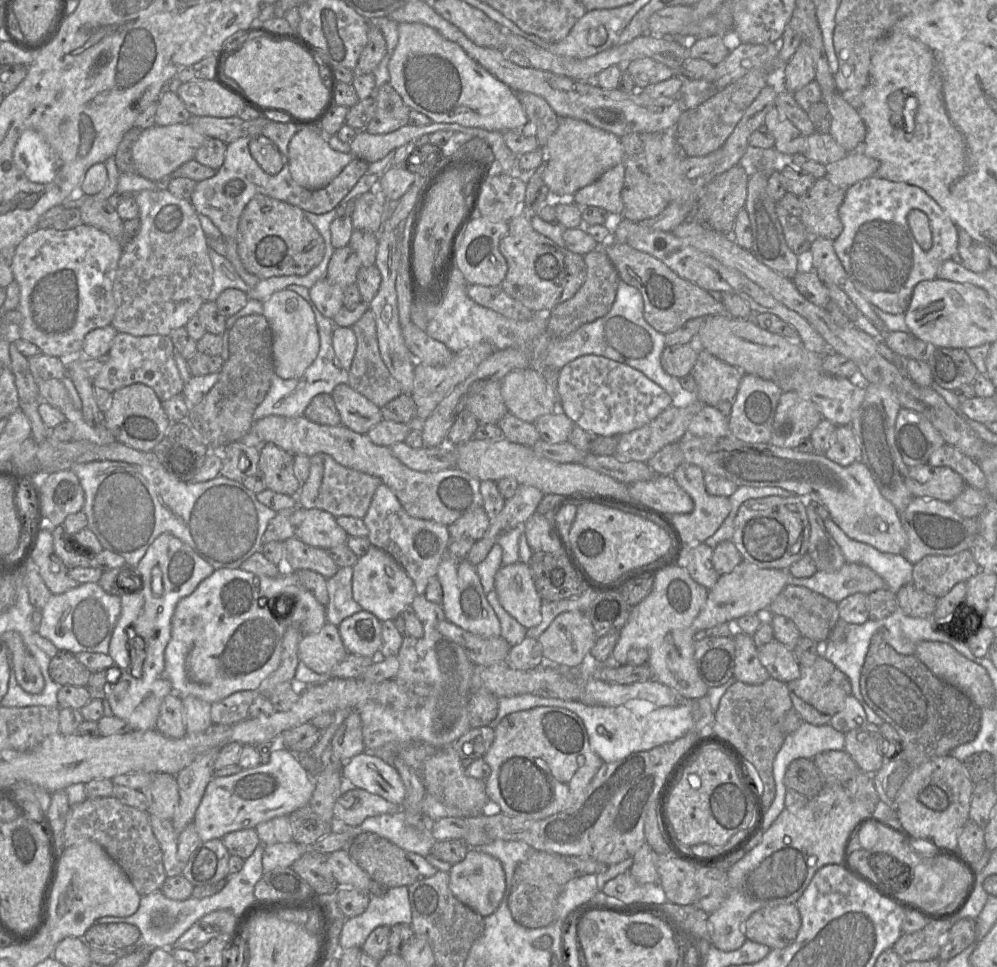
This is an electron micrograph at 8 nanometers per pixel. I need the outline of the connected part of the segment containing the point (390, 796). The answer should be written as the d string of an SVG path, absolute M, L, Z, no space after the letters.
M362 752L344 763L341 772L347 786L364 789L398 806L405 799L405 787L396 768L371 752Z

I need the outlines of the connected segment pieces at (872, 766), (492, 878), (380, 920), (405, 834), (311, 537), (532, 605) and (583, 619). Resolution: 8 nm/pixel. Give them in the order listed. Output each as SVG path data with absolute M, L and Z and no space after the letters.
M868 723L845 734L844 750L850 755L860 771L875 774L885 763L880 752L882 734L879 726Z
M469 848L465 859L454 864L449 871L449 888L452 894L483 917L491 915L499 907L505 886L505 872L501 862L475 848Z
M408 887L390 888L382 897L371 896L369 905L362 914L347 918L339 937L340 950L362 948L370 933L379 926L411 925L411 921Z
M403 810L368 817L359 826L359 831L376 833L400 848L426 857L435 842L423 819L417 825L409 825Z
M297 507L289 515L294 537L309 546L328 550L345 544L349 537L327 511Z
M518 561L501 566L495 575L494 589L502 607L527 630L542 620L539 596L529 564Z
M564 612L551 622L538 641L547 664L579 667L589 661L597 636L586 613Z

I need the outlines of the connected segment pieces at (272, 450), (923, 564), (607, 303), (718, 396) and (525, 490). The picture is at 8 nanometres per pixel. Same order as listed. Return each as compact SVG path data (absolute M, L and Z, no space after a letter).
M273 443L259 447L258 469L263 473L266 488L285 495L296 496L302 484L294 475L294 455Z
M970 550L953 555L929 555L913 566L913 583L938 598L981 570Z
M603 247L583 255L586 265L586 279L580 289L570 299L558 304L550 311L547 333L550 337L562 338L580 326L593 322L606 315L615 300L619 277L616 268L608 258Z
M700 349L690 374L697 385L697 399L728 417L744 373Z
M520 485L514 496L505 500L499 514L490 519L487 531L474 543L466 559L474 566L480 564L502 534L524 526L524 523L536 512L543 496L544 493L533 486Z

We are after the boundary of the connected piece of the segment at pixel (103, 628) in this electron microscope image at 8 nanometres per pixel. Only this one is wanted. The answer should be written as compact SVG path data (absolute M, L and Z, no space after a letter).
M80 583L62 594L52 594L42 611L42 621L38 633L50 640L59 651L74 655L81 652L108 654L114 628L121 613L121 598L105 592L98 583Z

